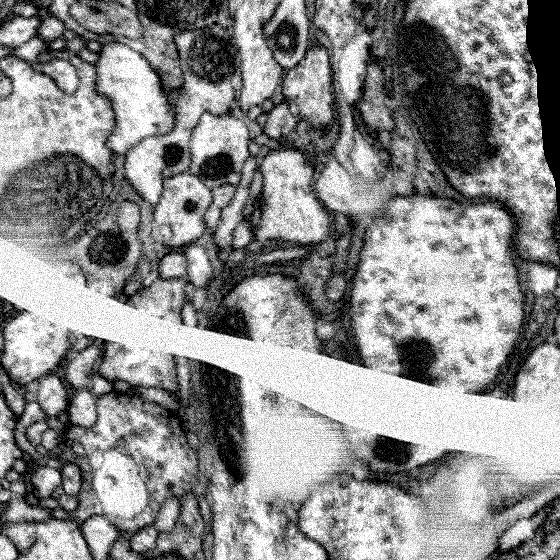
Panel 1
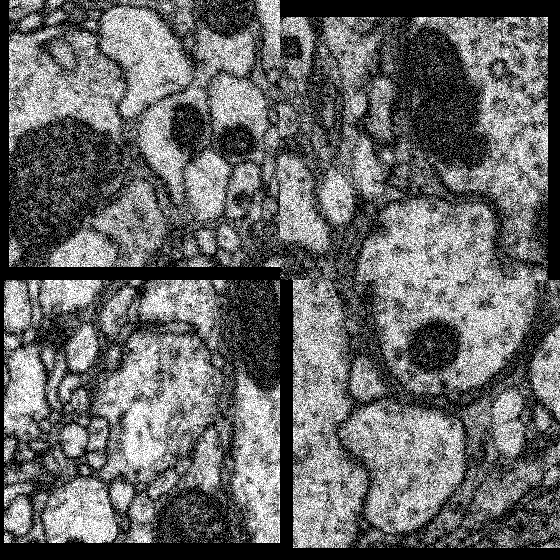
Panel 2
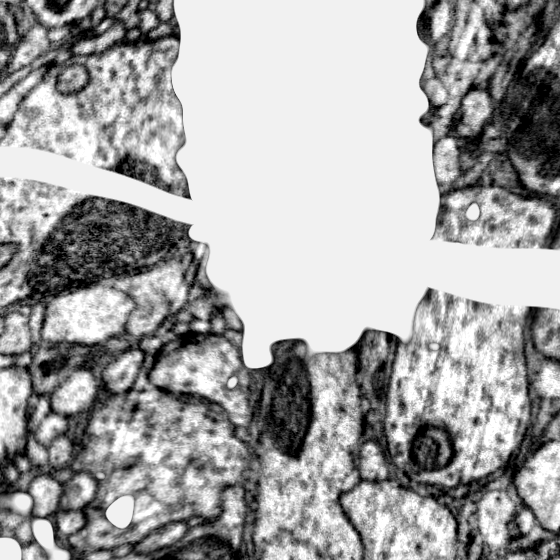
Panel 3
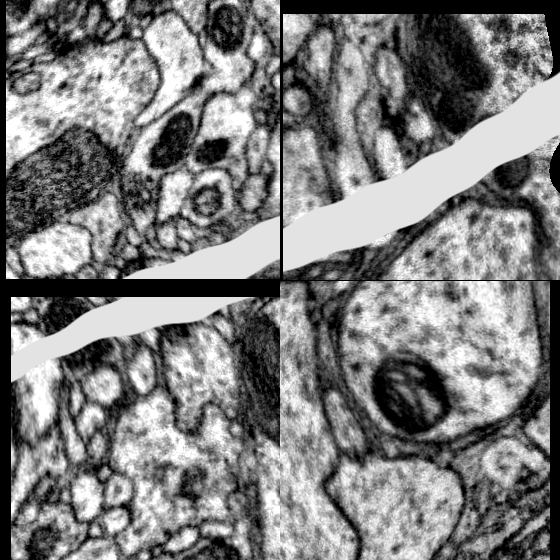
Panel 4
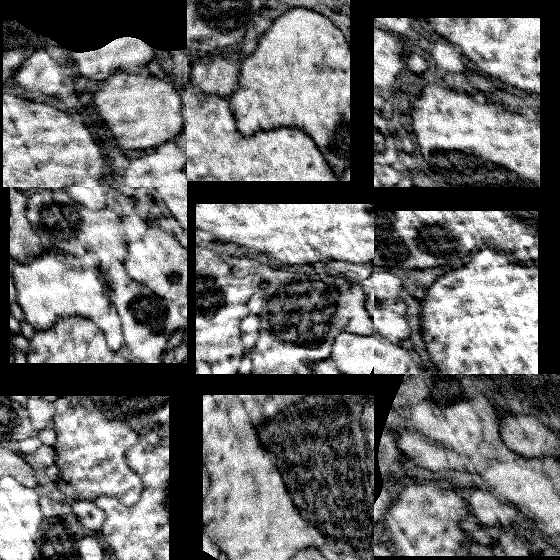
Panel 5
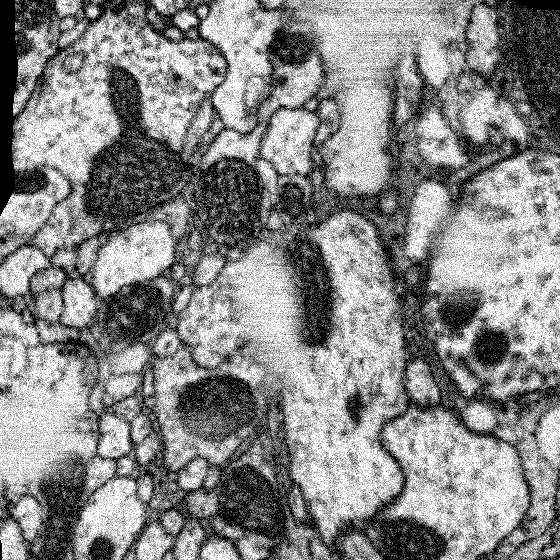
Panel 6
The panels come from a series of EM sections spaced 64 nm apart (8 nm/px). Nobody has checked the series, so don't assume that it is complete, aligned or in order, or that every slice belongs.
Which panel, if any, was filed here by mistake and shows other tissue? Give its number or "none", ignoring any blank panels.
none

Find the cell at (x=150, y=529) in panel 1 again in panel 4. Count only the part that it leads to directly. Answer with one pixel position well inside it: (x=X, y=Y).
(x=187, y=538)

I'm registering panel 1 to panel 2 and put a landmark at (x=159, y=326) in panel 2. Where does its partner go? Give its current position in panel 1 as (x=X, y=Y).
(x=124, y=388)

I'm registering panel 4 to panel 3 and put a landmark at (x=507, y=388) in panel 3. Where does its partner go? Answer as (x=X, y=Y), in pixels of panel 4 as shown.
(x=516, y=333)

